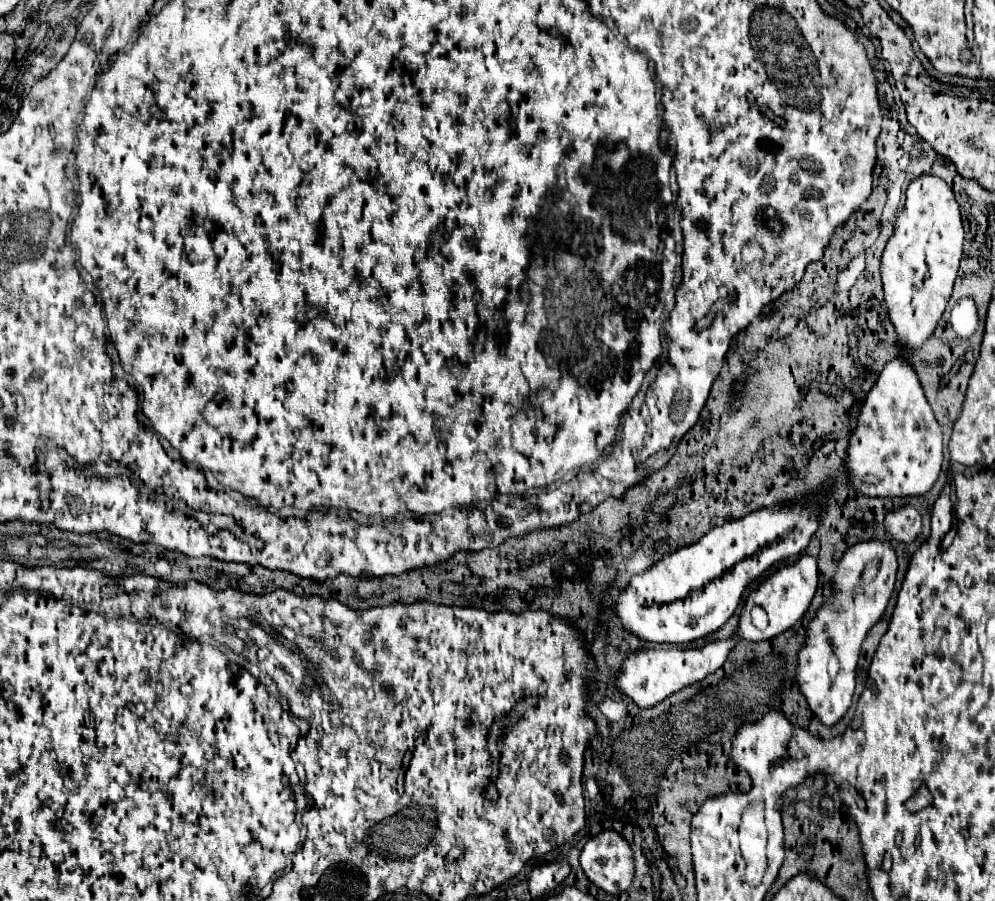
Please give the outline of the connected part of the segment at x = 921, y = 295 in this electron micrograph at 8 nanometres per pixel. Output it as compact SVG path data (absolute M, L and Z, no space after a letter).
M922 173L910 181L904 207L894 219L892 235L880 257L888 313L898 335L910 349L920 347L934 333L948 305L962 259L962 243L964 229L960 205L950 185L932 173Z

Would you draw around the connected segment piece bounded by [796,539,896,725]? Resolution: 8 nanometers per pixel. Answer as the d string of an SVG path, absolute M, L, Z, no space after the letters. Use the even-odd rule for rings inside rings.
M870 539L848 549L836 569L834 597L808 627L806 643L798 657L798 687L812 713L824 725L836 725L848 711L856 687L860 645L870 627L884 615L896 581L896 549L890 541Z

